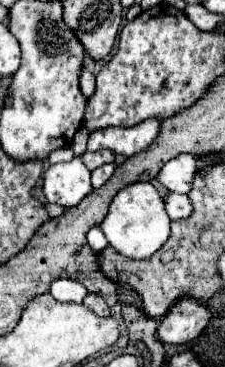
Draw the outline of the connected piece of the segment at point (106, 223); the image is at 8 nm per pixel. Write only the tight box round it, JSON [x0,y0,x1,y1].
[101,183,171,259]

